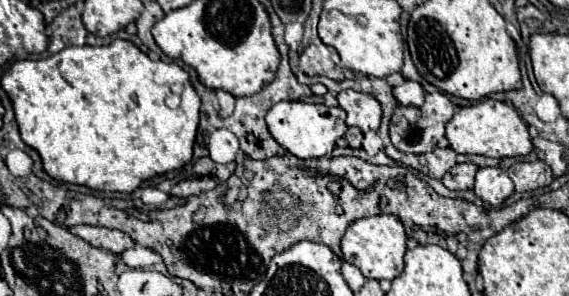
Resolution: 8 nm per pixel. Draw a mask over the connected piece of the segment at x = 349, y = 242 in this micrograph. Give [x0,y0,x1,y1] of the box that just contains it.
[342,215,406,279]

